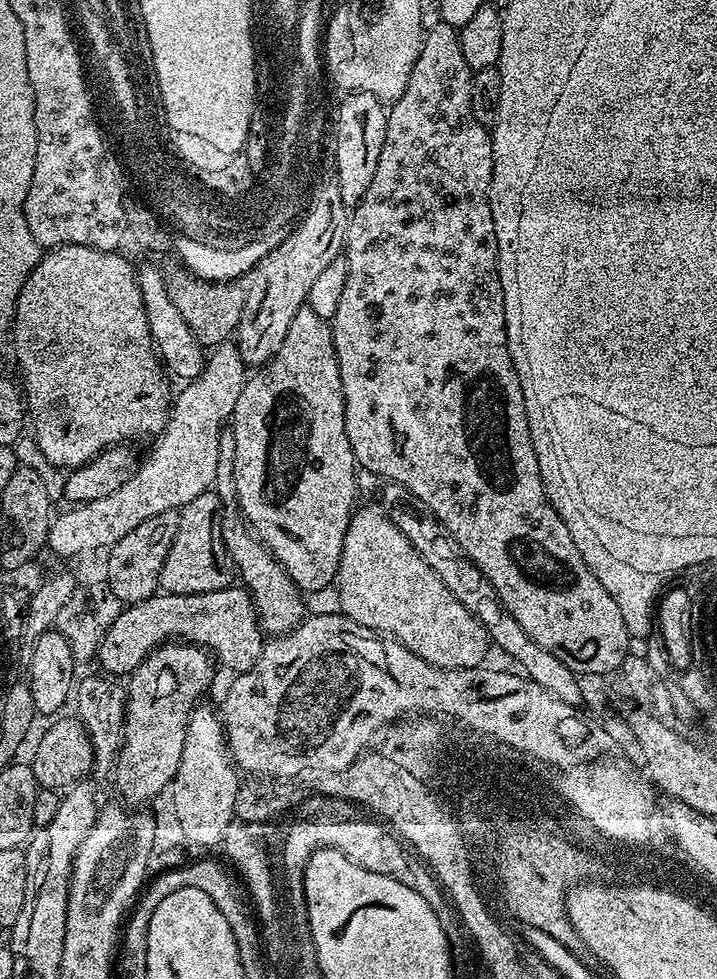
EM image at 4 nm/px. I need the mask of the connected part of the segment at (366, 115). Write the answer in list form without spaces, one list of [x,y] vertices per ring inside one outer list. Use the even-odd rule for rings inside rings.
[[[349,92],[340,104],[340,117],[336,120],[336,172],[341,186],[342,202],[355,206],[370,190],[374,170],[378,170],[378,154],[382,154],[382,142],[386,138],[388,114],[385,105],[374,94]]]

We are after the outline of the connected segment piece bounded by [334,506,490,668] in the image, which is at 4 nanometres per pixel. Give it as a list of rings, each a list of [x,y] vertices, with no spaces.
[[[357,507],[352,513],[352,521],[348,523],[340,573],[334,581],[335,587],[340,589],[343,615],[376,633],[387,634],[436,668],[481,667],[490,652],[486,630],[470,614],[470,610],[466,610],[466,606],[462,606],[462,602],[458,602],[458,598],[442,586],[442,578],[438,578],[438,574],[422,562],[418,550],[414,550],[406,534],[402,534],[402,530],[398,530],[398,526],[394,526],[394,522],[379,507],[376,508]]]

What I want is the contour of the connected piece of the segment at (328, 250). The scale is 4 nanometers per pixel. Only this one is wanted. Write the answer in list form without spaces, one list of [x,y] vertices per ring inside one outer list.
[[[316,218],[303,219],[301,225],[293,230],[274,250],[270,250],[270,254],[263,256],[257,262],[256,267],[252,269],[244,293],[242,318],[234,333],[234,343],[240,349],[245,365],[266,366],[275,358],[286,338],[286,330],[290,330],[290,322],[294,322],[294,314],[298,314],[298,310],[307,305],[310,286],[314,286],[315,280],[318,279],[318,273],[330,262],[334,262],[336,256],[341,255],[346,230],[336,224],[330,224],[330,228],[336,228],[336,230],[320,232],[320,222]]]

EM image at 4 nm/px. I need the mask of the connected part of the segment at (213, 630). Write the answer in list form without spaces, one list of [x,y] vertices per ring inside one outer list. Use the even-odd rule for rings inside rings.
[[[229,586],[202,594],[164,592],[153,594],[137,604],[129,604],[121,610],[118,618],[114,618],[114,626],[106,630],[106,638],[102,638],[102,646],[96,651],[96,660],[105,668],[105,673],[124,678],[165,642],[197,645],[211,653],[219,667],[221,664],[232,674],[239,674],[249,672],[258,662],[266,643],[266,634],[260,628],[256,604],[243,586]]]

